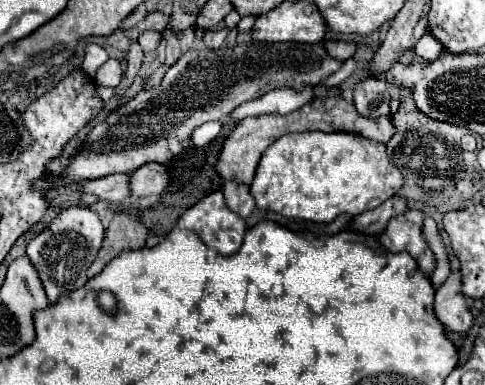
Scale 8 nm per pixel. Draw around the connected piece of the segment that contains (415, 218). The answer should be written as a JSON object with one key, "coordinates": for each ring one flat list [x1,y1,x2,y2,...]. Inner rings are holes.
{"coordinates":[[409,208,401,216,393,216,387,222,387,228,379,238,381,246,389,252,407,251,416,261,419,270,425,276,431,276,435,266,435,254,429,250,421,228,423,226,423,210]]}

